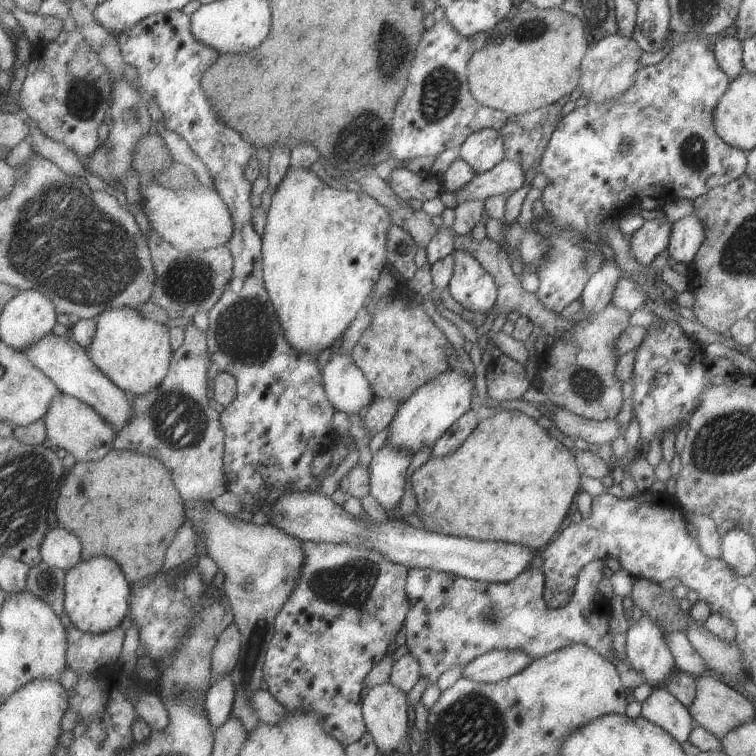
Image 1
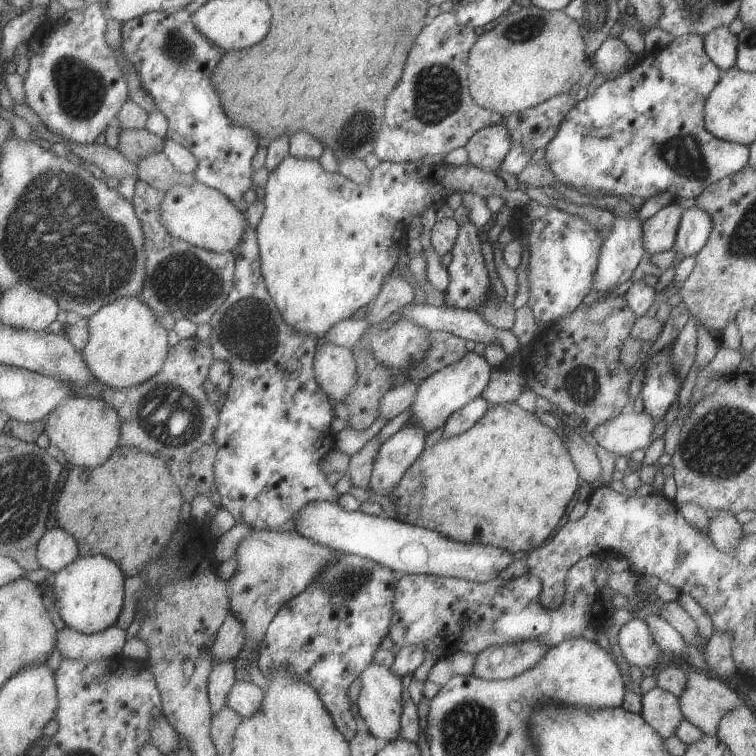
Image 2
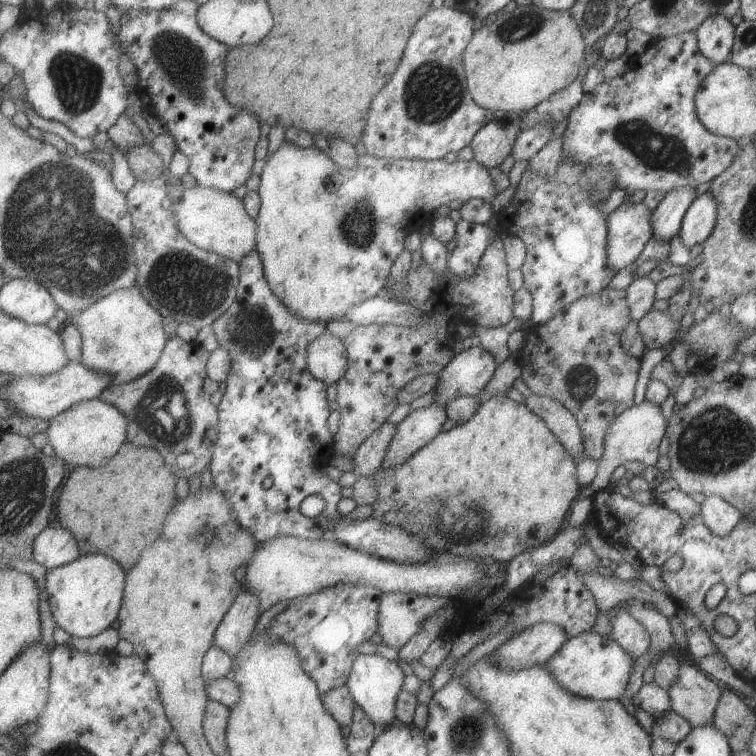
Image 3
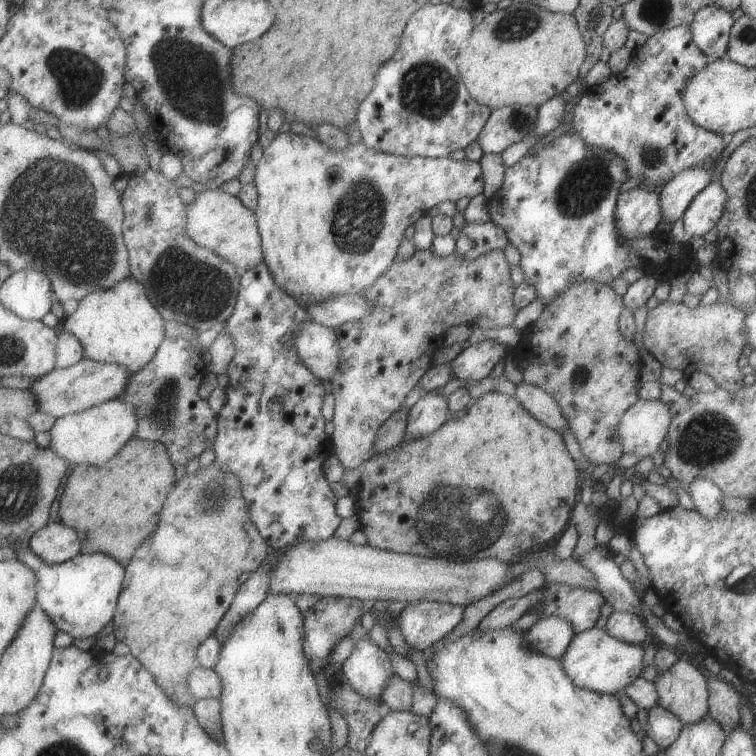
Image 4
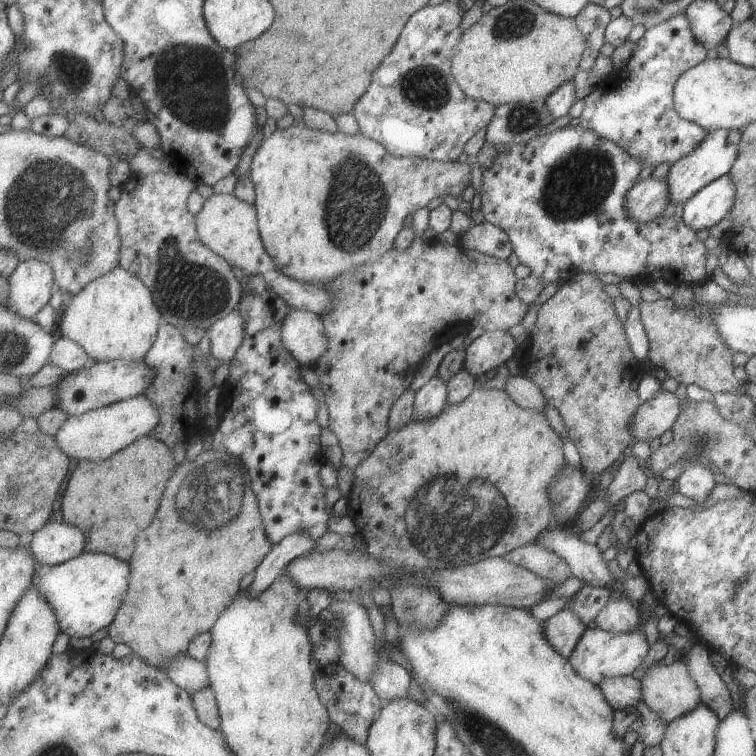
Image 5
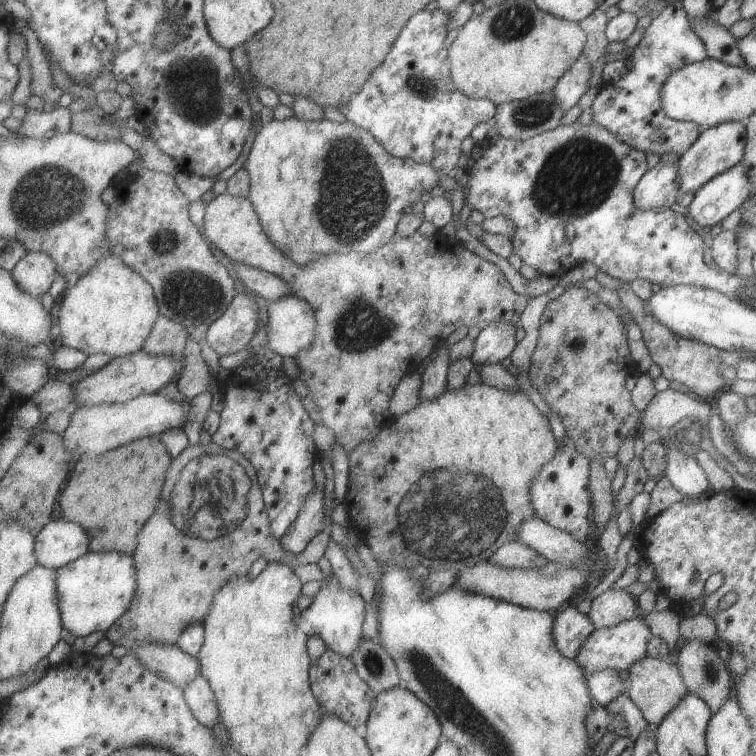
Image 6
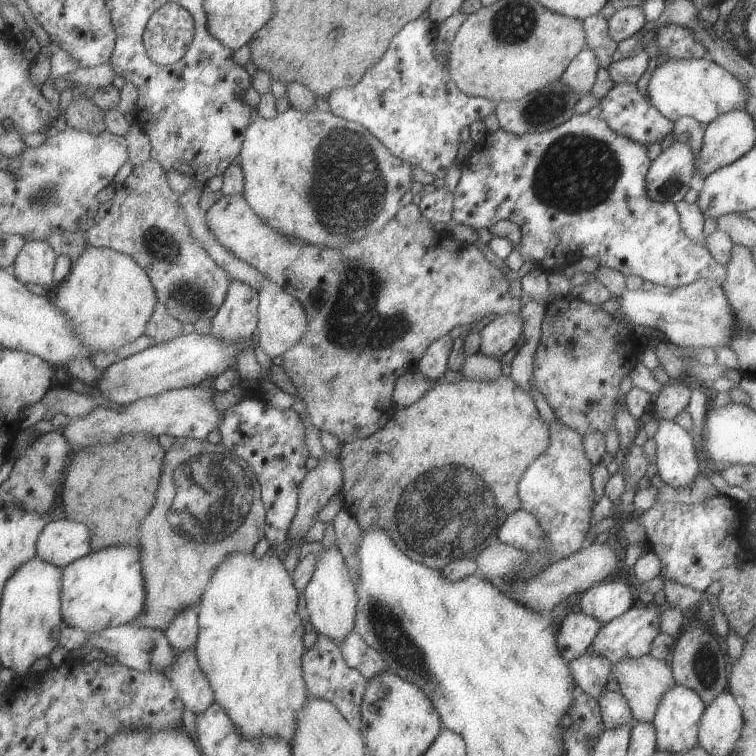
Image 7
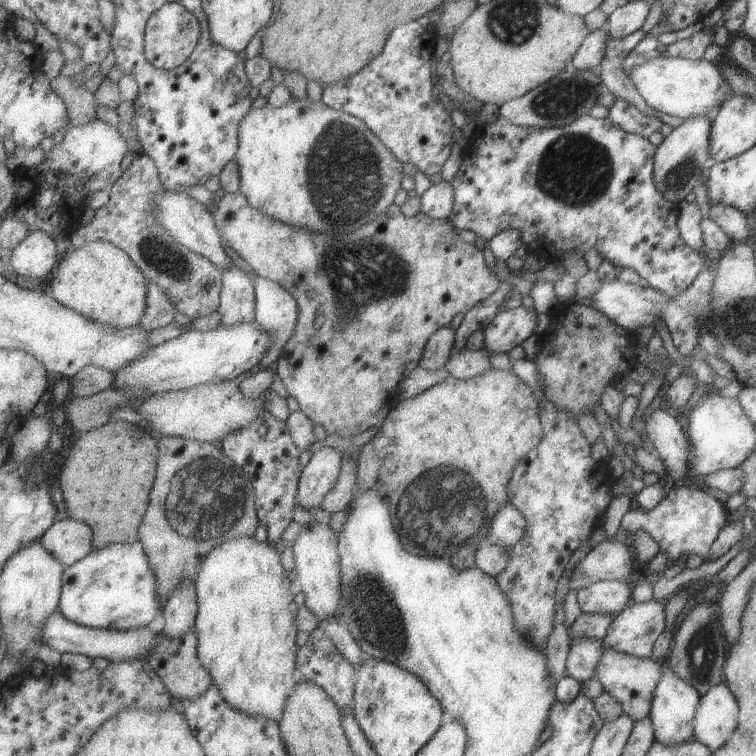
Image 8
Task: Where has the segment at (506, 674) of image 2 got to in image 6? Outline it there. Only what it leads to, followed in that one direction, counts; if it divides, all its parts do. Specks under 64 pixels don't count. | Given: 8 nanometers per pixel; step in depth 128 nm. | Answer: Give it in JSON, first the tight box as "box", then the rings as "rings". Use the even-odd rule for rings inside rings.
{"box":[551,606,593,659],"rings":[[[573,606],[554,612],[554,626],[551,628],[554,643],[558,651],[568,659],[574,659],[583,644],[583,640],[593,632],[588,615],[584,615]]]}

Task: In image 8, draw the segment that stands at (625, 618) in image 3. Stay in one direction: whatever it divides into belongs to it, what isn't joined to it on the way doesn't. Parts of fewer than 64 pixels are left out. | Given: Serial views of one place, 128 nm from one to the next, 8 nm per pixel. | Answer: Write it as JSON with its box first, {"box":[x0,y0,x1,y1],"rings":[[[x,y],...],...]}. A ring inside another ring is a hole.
{"box":[576,580,632,614],"rings":[[[619,580],[597,581],[576,590],[582,613],[619,614],[632,601],[630,583]]]}

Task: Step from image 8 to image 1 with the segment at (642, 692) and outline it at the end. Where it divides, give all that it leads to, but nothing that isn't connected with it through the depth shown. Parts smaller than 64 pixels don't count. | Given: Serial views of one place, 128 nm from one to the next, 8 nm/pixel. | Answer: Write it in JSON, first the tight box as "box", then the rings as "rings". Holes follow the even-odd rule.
{"box":[688,674,755,740],"rings":[[[708,674],[695,677],[695,696],[688,710],[697,725],[705,728],[712,736],[715,736],[715,739],[719,740],[727,731],[753,720],[755,716],[755,708],[749,700],[738,691],[723,684],[721,680]]]}

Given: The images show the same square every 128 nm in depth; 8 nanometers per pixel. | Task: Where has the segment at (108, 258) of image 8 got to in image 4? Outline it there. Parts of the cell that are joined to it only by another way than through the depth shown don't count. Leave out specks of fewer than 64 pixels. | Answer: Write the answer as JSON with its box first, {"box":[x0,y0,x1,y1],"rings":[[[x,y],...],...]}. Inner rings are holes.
{"box":[64,276,166,376],"rings":[[[132,276],[112,288],[89,294],[65,319],[64,329],[81,340],[85,359],[124,365],[130,370],[130,376],[150,364],[163,340],[166,340],[166,321],[162,313],[150,300],[146,286]]]}

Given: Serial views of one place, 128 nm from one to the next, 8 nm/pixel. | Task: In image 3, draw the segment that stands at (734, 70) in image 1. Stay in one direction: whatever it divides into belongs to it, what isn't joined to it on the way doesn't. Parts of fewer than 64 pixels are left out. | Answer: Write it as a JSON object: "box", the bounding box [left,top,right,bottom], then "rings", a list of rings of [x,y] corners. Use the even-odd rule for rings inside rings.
{"box":[693,15,734,65],"rings":[[[720,15],[706,17],[693,31],[698,52],[714,65],[727,62],[734,40],[734,27]]]}

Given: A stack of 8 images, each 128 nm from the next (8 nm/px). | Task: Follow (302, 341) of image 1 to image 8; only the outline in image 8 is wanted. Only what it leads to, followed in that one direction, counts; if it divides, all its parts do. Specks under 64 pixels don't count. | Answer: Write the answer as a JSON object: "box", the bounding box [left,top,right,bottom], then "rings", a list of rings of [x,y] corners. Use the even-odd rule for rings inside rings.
{"box":[235,97,406,234],"rings":[[[307,97],[305,100],[290,100],[277,108],[268,104],[261,109],[255,108],[239,126],[239,138],[239,152],[235,159],[241,170],[240,192],[247,196],[253,208],[289,226],[307,226],[315,232],[321,230],[331,234],[353,232],[355,224],[369,224],[385,214],[389,206],[393,206],[399,190],[403,190],[401,180],[406,177],[403,162],[379,135],[364,120],[348,112],[339,112],[322,100],[313,101]]]}

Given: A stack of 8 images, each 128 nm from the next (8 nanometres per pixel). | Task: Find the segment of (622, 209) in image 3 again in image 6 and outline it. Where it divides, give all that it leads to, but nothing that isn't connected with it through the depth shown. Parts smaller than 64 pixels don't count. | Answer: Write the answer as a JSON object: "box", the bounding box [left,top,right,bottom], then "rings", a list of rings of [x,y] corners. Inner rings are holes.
{"box":[633,163,680,211],"rings":[[[677,163],[661,164],[647,169],[633,187],[633,204],[640,211],[669,208],[680,196]]]}

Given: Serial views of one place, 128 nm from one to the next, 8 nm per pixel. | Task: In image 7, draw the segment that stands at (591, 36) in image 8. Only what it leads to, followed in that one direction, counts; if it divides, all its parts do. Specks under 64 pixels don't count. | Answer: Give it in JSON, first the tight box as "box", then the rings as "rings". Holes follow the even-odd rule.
{"box":[559,47,599,97],"rings":[[[585,47],[580,50],[569,66],[563,71],[559,82],[571,88],[577,96],[582,97],[590,92],[591,86],[595,82],[595,73],[599,68],[598,60],[589,48]]]}

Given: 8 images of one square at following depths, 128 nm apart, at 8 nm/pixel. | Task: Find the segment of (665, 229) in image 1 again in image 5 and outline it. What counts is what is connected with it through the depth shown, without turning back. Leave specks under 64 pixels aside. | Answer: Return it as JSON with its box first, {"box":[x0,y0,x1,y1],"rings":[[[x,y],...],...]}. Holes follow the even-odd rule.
{"box":[666,129,741,205],"rings":[[[719,129],[707,132],[703,142],[690,152],[670,165],[666,174],[667,192],[669,192],[669,202],[675,205],[689,200],[695,192],[709,184],[712,180],[721,175],[727,175],[735,156],[737,156],[737,146],[741,140],[741,130]]]}

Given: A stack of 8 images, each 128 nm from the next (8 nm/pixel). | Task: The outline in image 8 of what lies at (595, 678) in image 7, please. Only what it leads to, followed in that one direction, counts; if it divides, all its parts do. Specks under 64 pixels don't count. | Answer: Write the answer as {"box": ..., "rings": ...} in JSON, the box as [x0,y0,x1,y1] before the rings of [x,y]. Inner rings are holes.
{"box":[565,638,603,683],"rings":[[[572,638],[567,653],[565,672],[579,683],[594,678],[595,666],[603,656],[601,639]]]}

